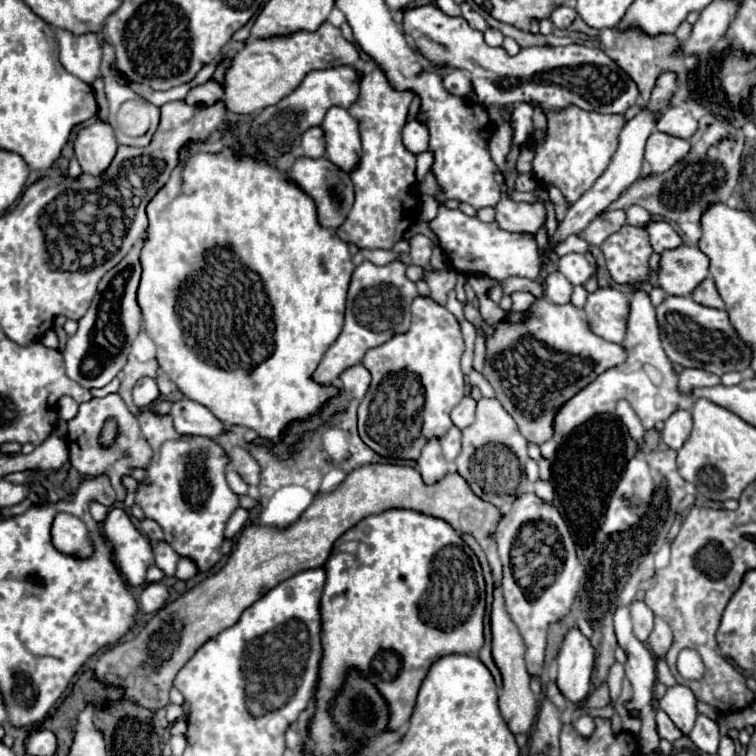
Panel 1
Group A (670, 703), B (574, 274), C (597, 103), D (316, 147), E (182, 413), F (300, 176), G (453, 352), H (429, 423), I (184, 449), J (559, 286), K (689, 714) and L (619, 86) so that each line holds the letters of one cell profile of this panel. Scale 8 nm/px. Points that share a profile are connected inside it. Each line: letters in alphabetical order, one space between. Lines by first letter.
A K
B
C L
D
E
F
G H
I
J

